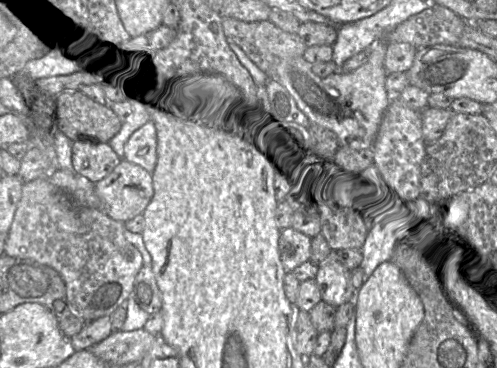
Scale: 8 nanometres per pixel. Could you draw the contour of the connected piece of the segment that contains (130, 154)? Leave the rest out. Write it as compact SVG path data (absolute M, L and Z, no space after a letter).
M152 116L125 143L124 159L152 174L157 163L157 132L157 118Z

